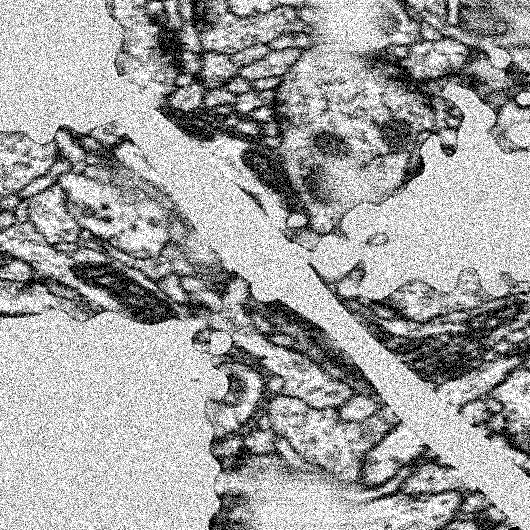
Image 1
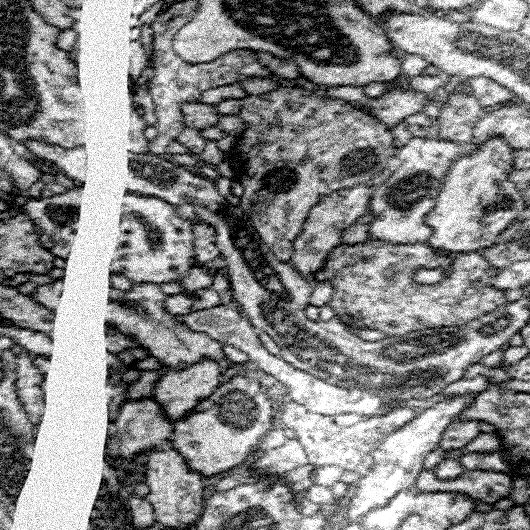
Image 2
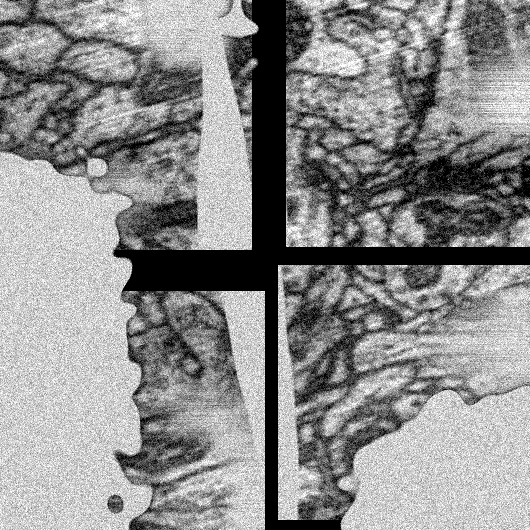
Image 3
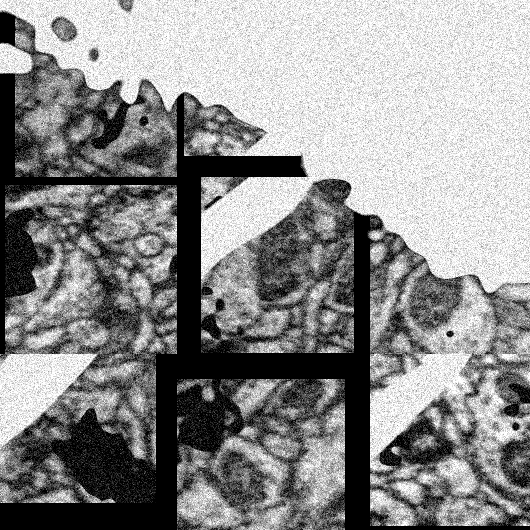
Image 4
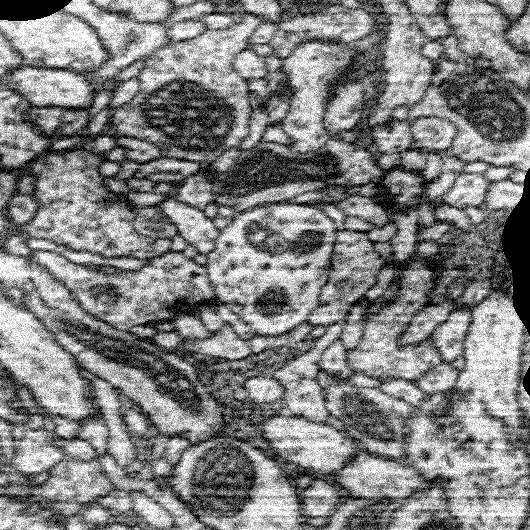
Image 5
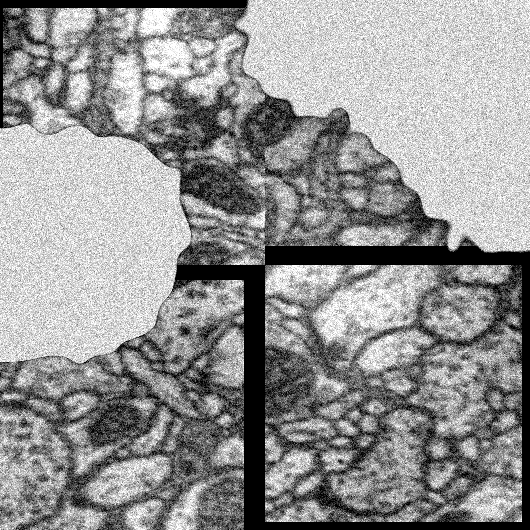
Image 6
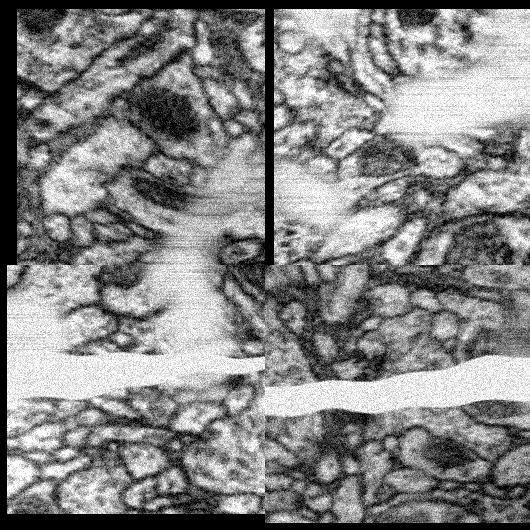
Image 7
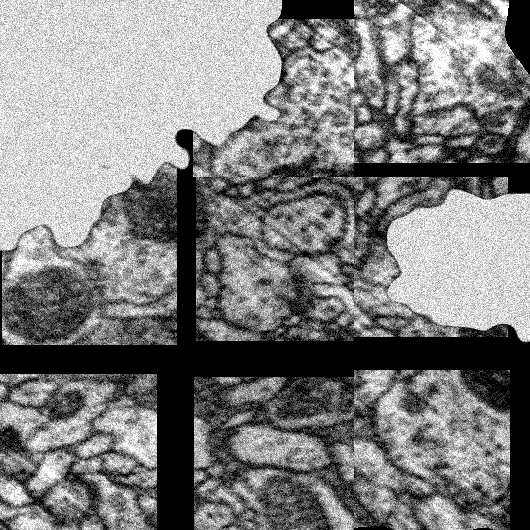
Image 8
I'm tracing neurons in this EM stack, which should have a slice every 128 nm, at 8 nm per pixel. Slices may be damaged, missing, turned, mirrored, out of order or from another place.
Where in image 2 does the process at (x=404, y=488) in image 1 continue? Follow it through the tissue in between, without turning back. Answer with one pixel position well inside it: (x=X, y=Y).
(x=450, y=469)

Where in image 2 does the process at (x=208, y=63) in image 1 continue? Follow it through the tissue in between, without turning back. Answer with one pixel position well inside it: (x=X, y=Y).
(x=195, y=115)

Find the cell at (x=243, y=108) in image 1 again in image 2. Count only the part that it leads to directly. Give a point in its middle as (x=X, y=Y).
(x=210, y=155)

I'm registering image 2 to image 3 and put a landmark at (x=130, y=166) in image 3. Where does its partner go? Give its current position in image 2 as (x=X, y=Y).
(x=361, y=118)

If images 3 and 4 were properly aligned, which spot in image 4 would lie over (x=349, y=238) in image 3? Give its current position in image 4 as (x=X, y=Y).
(x=440, y=402)

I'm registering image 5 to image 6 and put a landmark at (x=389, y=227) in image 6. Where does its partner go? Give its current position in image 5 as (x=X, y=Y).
(x=83, y=513)

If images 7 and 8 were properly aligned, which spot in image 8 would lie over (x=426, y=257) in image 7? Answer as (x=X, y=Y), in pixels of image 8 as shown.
(x=334, y=491)

